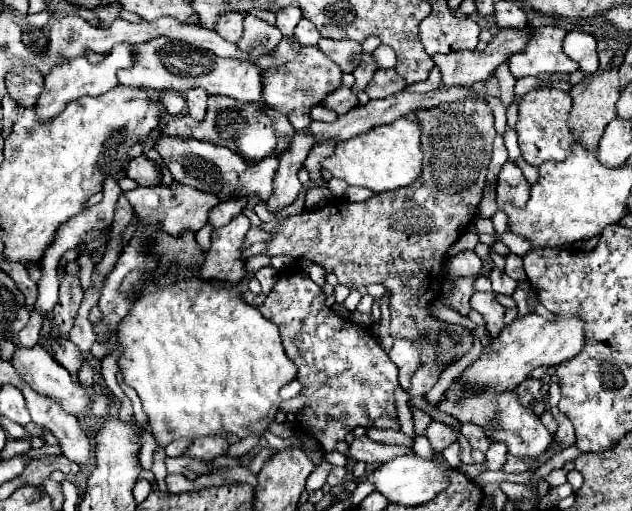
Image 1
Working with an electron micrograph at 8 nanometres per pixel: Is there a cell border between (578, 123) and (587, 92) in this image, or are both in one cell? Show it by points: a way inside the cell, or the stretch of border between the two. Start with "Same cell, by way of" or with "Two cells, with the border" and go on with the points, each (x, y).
Same cell, by way of (582, 108)

